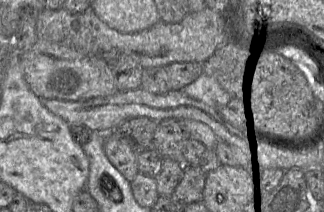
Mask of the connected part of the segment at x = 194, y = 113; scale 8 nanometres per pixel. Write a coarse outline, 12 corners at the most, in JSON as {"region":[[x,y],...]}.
{"region":[[142,87],[43,100],[68,124],[107,133],[128,118],[192,119],[242,159],[253,150],[215,107],[182,90]]}

